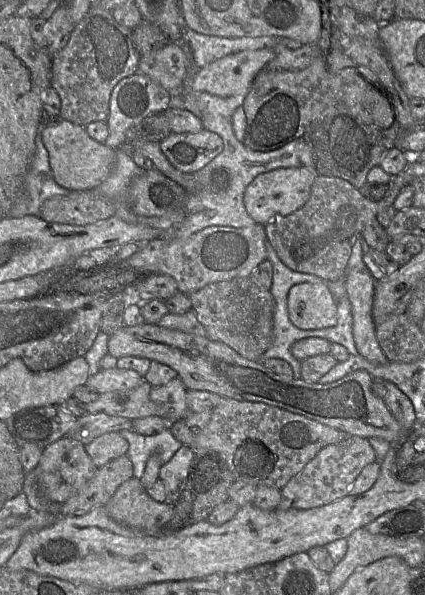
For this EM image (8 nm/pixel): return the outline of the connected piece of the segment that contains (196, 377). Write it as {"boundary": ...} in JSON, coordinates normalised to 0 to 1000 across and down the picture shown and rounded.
{"boundary":[[[341,541],[313,550],[292,546],[256,565],[252,583],[254,593],[273,603],[336,600],[402,617],[440,654],[647,682],[798,721],[816,733],[892,734],[934,750],[958,729],[901,672],[878,659],[880,637],[861,622],[833,624],[774,645],[727,644],[711,635],[659,632],[626,618],[614,605],[584,605],[529,576],[496,571],[485,563],[445,561]]]}

